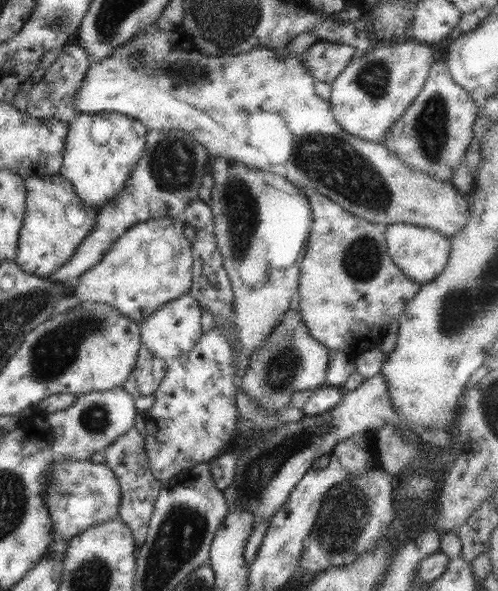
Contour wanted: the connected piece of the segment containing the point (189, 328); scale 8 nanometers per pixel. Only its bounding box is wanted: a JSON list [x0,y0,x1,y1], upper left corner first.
[139,293,201,362]

